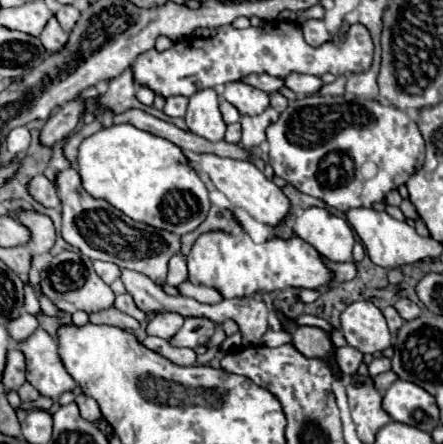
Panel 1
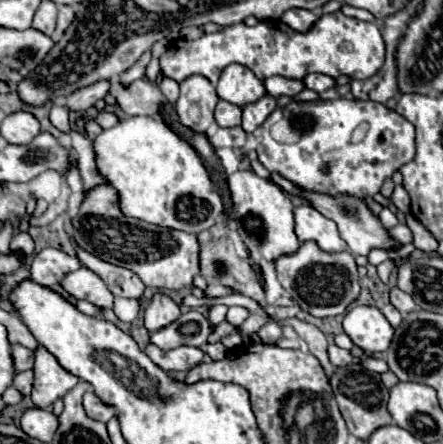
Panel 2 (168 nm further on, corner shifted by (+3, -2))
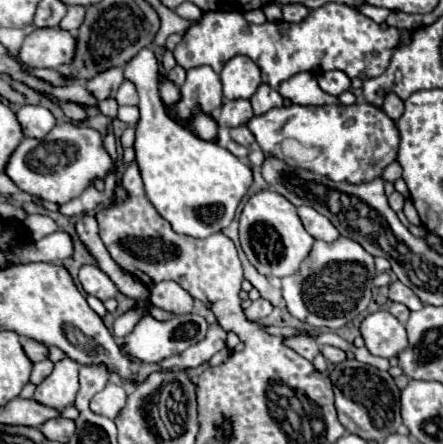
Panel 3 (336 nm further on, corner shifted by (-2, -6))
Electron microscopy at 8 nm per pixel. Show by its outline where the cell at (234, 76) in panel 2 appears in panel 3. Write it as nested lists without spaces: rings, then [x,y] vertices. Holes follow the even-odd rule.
[[[243,55],[229,59],[221,71],[225,99],[251,99],[261,83],[259,67]]]

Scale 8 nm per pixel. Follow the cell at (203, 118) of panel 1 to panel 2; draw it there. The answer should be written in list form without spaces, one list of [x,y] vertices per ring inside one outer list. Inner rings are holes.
[[[190,75],[180,83],[180,97],[176,101],[176,113],[182,125],[192,131],[204,133],[214,123],[214,107],[218,97],[214,85],[202,75]]]

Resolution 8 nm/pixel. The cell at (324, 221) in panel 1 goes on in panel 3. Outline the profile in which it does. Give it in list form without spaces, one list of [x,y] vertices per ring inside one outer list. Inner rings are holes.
[[[299,207],[299,217],[313,239],[321,239],[325,243],[333,243],[335,239],[339,239],[339,231],[333,227],[333,223],[313,207]]]

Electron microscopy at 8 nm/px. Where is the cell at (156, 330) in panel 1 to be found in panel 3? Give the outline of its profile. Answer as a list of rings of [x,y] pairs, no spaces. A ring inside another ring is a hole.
[[[163,281],[151,287],[151,303],[173,315],[187,315],[193,309],[193,297],[173,281]]]

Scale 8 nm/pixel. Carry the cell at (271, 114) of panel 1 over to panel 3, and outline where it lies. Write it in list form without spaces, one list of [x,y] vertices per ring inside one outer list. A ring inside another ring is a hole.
[[[263,83],[263,85],[257,89],[257,93],[251,97],[251,105],[253,105],[255,115],[263,115],[263,113],[267,113],[269,109],[283,107],[283,97],[281,97],[275,89],[271,89],[269,85]]]

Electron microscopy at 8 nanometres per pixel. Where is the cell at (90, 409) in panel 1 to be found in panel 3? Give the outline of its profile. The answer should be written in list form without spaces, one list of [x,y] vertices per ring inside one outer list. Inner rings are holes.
[[[109,381],[107,387],[103,391],[99,391],[93,399],[91,399],[91,411],[109,419],[115,419],[119,415],[119,411],[125,407],[127,403],[127,393],[119,383]]]

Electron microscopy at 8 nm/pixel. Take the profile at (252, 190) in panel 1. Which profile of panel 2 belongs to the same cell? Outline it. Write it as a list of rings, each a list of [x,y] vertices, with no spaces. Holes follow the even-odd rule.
[[[236,171],[228,177],[228,187],[234,201],[234,223],[244,245],[266,261],[276,261],[282,255],[294,255],[300,241],[294,233],[294,205],[288,195],[272,181],[258,177],[252,171]]]

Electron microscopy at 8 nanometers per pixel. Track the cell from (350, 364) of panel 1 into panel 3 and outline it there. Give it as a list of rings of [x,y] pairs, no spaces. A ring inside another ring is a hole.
[[[323,345],[323,347],[321,347],[321,353],[323,353],[323,357],[325,357],[329,363],[333,363],[333,365],[343,363],[343,359],[347,359],[343,349],[337,349],[337,347],[331,347],[331,345]]]

